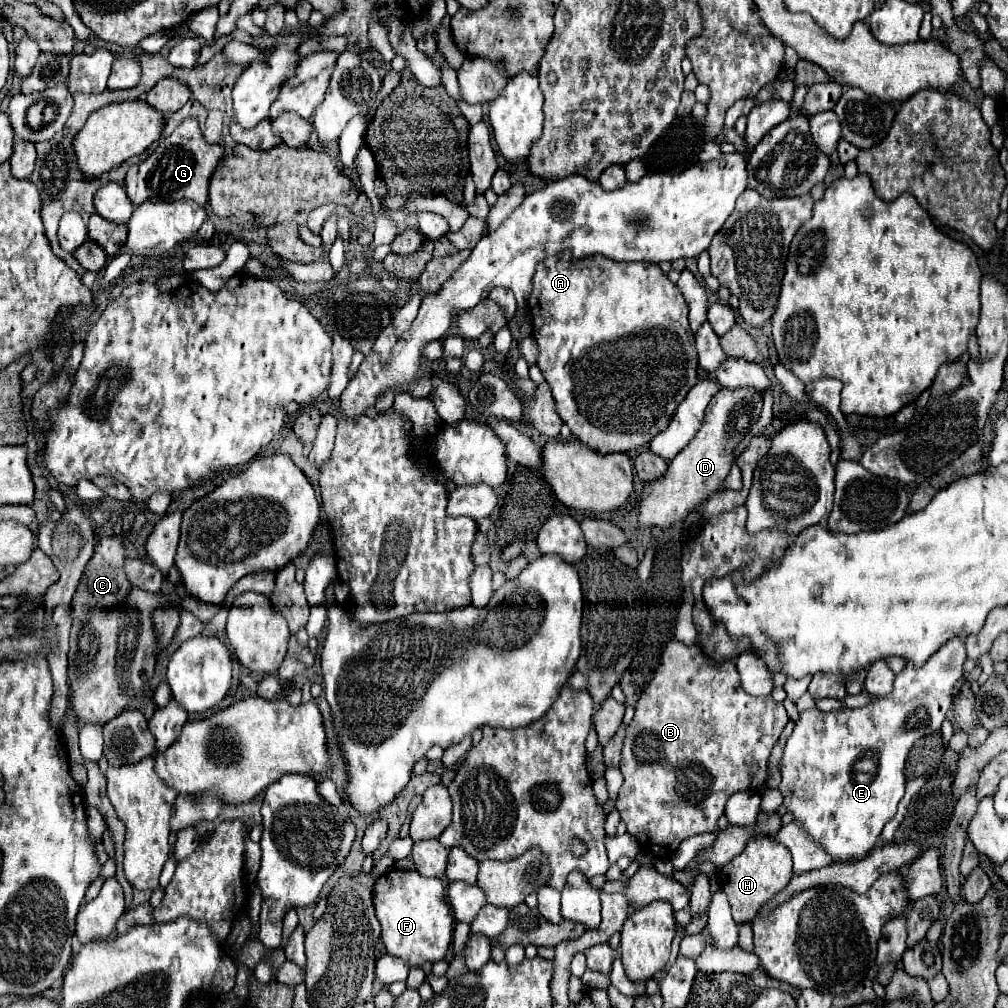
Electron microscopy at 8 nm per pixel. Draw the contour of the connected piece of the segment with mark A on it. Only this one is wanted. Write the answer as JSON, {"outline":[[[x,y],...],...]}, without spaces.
{"outline":[[[560,254],[560,258],[546,258],[536,266],[536,274],[532,278],[532,292],[528,298],[528,308],[532,316],[532,336],[538,344],[538,360],[536,364],[540,366],[546,382],[552,388],[552,396],[556,400],[556,410],[560,418],[570,426],[572,434],[596,450],[598,454],[608,454],[608,452],[628,452],[628,450],[638,450],[646,446],[656,434],[660,434],[672,420],[678,404],[686,398],[688,390],[696,384],[698,380],[698,354],[694,346],[694,336],[688,326],[688,304],[680,292],[680,288],[670,282],[670,278],[660,270],[658,264],[650,262],[612,262],[610,258],[604,258],[600,254],[592,254],[592,258],[584,258],[584,262],[572,262],[568,254]]]}

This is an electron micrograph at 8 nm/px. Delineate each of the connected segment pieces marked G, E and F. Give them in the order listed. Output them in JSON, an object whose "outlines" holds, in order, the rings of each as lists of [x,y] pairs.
{"outlines":[[[[194,116],[184,118],[180,126],[164,140],[144,162],[130,166],[126,174],[126,192],[134,206],[140,206],[146,200],[152,202],[172,202],[190,198],[198,206],[208,204],[208,184],[214,168],[224,156],[220,144],[208,144],[200,132],[198,120]]],[[[950,638],[922,668],[914,668],[908,662],[896,676],[894,690],[888,696],[876,698],[862,708],[844,708],[840,712],[820,712],[814,708],[800,712],[800,720],[786,740],[780,760],[782,806],[792,814],[792,820],[798,822],[828,856],[832,856],[834,862],[858,862],[866,858],[880,840],[884,824],[894,818],[896,806],[904,796],[906,756],[918,738],[940,730],[952,706],[954,686],[964,674],[964,660],[964,640]]],[[[388,870],[374,886],[374,908],[386,950],[404,958],[408,966],[422,966],[426,960],[436,962],[446,956],[452,942],[454,916],[442,878],[424,878],[416,870]]]]}

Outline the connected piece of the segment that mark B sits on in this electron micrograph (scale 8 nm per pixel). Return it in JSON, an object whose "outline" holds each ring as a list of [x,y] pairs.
{"outline":[[[672,638],[666,642],[660,660],[662,664],[658,664],[652,682],[640,694],[634,720],[626,728],[620,760],[624,782],[616,808],[642,852],[668,858],[678,850],[682,840],[702,832],[718,832],[716,822],[724,814],[724,806],[732,794],[762,790],[770,752],[788,724],[788,714],[772,696],[760,698],[744,692],[736,664],[732,660],[712,662],[700,644],[688,646]]]}

